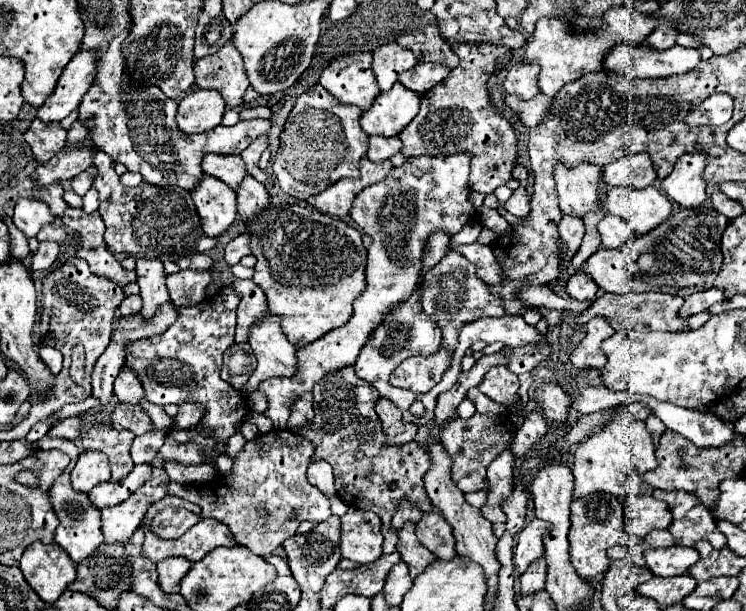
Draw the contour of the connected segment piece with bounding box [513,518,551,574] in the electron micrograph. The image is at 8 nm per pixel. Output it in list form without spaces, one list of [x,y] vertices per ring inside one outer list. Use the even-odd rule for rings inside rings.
[[[533,520],[529,522],[529,526],[525,526],[519,534],[517,540],[517,548],[515,548],[515,566],[519,568],[519,574],[525,572],[525,568],[535,562],[537,558],[543,556],[543,536],[549,534],[551,526],[547,526],[547,522],[543,520]]]

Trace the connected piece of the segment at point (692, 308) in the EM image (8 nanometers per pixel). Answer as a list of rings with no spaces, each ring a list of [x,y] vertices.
[[[711,288],[711,290],[705,290],[705,292],[695,292],[695,294],[685,298],[685,306],[681,308],[679,314],[681,316],[699,314],[699,312],[709,310],[713,304],[719,304],[719,302],[725,302],[725,300],[727,300],[727,296],[719,288]]]

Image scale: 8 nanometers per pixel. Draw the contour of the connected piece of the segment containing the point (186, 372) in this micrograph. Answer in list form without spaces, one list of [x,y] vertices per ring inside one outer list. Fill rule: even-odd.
[[[225,286],[219,294],[207,296],[197,306],[177,308],[179,318],[159,336],[143,338],[139,342],[131,342],[125,350],[127,368],[135,370],[141,386],[147,392],[149,402],[161,402],[161,396],[181,398],[181,402],[199,402],[207,408],[197,430],[169,430],[163,448],[151,460],[150,465],[163,467],[165,460],[179,460],[183,464],[201,464],[205,462],[203,452],[217,456],[217,442],[225,442],[231,434],[235,434],[235,426],[241,424],[247,416],[247,402],[243,396],[233,392],[225,380],[221,380],[219,372],[223,366],[223,352],[233,344],[235,326],[237,326],[237,306],[239,294]],[[211,430],[211,436],[205,438],[203,432]]]

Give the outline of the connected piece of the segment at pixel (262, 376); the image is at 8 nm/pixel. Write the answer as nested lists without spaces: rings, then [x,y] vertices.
[[[267,316],[265,322],[259,322],[249,336],[249,344],[257,358],[257,368],[251,374],[249,382],[239,388],[239,394],[249,394],[259,388],[259,382],[281,376],[287,378],[299,372],[299,364],[295,358],[297,348],[285,338],[279,328],[279,318]]]

